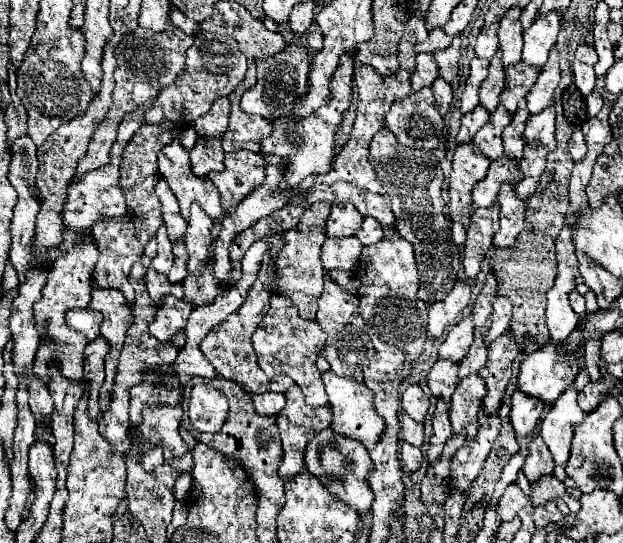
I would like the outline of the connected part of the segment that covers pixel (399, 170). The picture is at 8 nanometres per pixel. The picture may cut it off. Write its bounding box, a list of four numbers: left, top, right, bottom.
[370,127,460,303]

